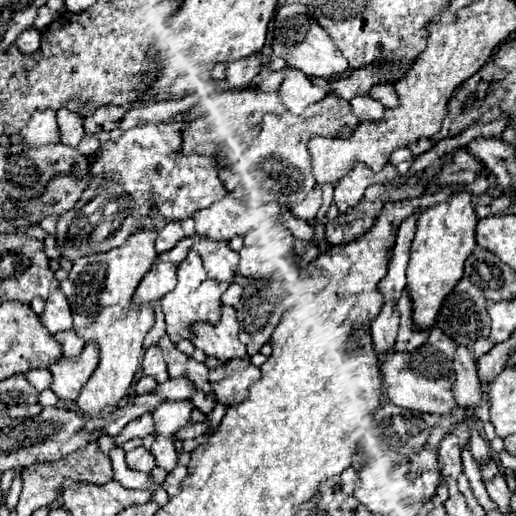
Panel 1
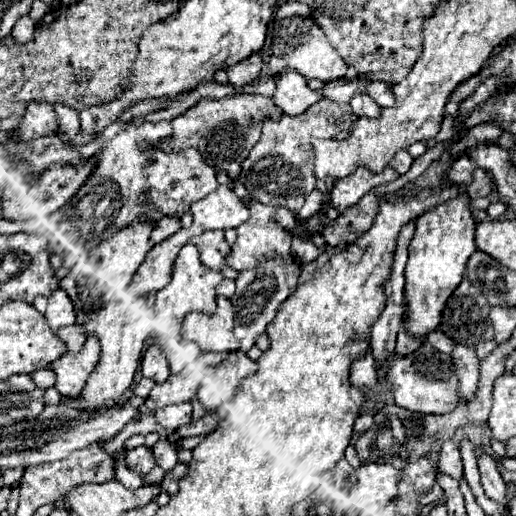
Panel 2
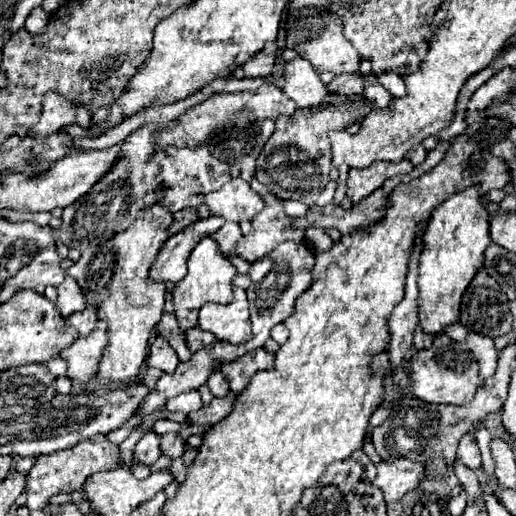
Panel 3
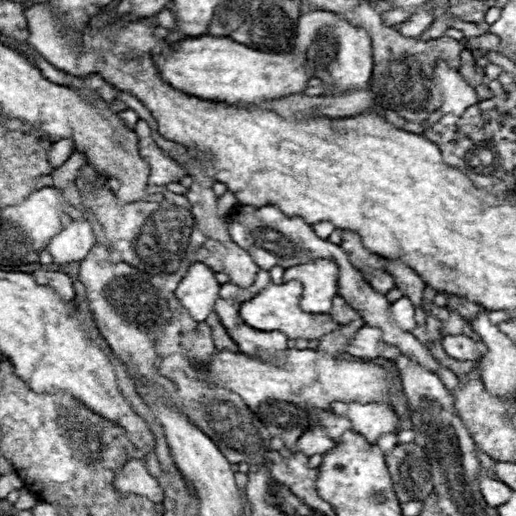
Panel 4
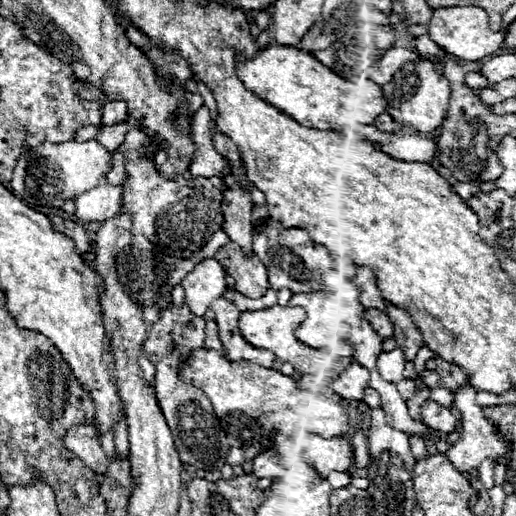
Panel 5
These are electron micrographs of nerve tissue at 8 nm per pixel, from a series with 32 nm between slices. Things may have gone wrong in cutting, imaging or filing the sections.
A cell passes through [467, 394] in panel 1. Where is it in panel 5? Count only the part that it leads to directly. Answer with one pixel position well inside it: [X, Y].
[393, 59]

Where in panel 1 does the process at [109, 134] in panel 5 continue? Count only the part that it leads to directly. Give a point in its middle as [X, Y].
[364, 106]

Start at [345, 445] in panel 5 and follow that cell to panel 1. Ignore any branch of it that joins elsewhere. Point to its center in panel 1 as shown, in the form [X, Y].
[70, 375]

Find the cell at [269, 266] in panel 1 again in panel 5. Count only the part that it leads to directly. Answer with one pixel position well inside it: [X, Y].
[250, 272]

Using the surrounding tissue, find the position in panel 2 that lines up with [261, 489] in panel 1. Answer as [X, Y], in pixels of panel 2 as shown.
[262, 487]

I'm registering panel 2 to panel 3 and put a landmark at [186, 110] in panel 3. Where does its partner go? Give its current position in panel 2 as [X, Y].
[172, 117]

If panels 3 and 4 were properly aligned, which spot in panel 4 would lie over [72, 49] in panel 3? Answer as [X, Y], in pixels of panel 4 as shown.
[70, 473]

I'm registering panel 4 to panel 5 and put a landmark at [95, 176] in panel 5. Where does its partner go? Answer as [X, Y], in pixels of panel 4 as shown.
[59, 220]

